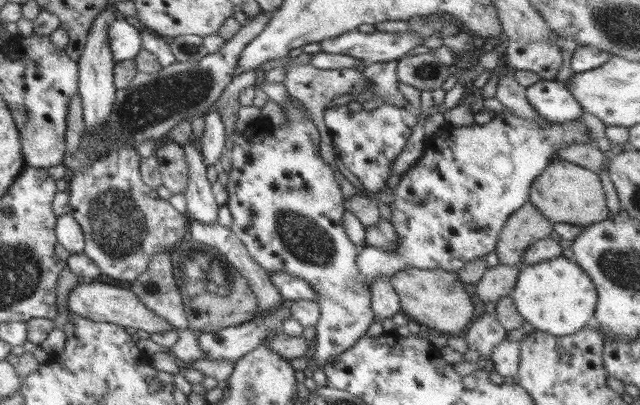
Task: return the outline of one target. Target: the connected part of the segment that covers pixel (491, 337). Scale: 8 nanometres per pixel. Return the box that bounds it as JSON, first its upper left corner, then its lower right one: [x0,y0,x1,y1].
[465,313,506,358]

